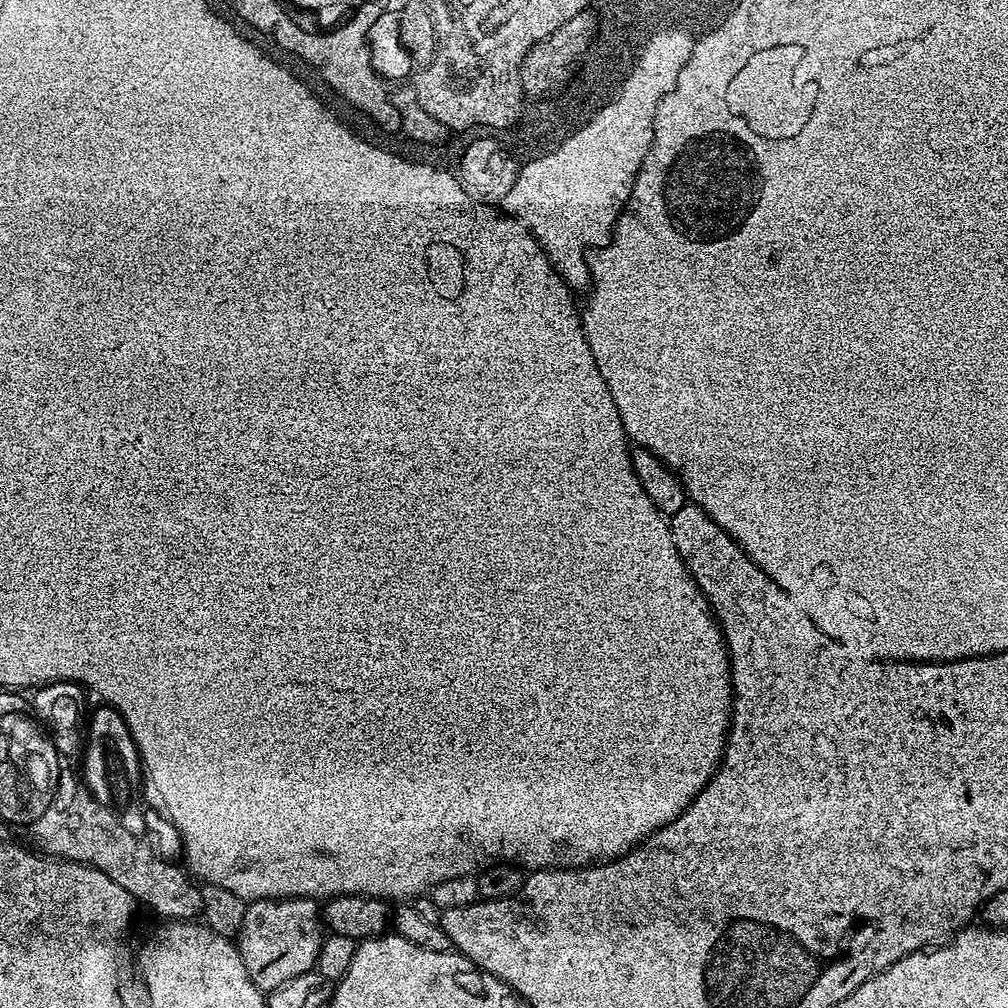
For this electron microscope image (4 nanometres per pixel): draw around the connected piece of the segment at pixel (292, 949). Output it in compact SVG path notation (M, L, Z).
M256 898L245 907L238 947L246 974L250 974L261 992L272 993L316 968L326 936L320 933L322 924L312 904L308 898Z

